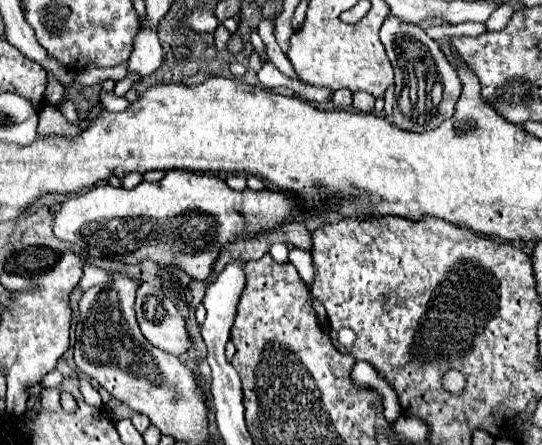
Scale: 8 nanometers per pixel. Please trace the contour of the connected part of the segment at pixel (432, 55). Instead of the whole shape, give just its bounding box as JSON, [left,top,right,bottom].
[379,16,461,132]

